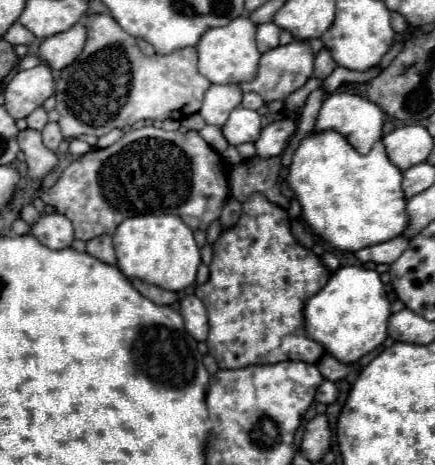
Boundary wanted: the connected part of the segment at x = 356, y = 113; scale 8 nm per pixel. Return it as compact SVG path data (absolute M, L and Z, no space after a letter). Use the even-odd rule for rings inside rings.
M339 90L339 92L331 92L323 100L323 106L321 106L319 114L317 114L317 120L315 120L315 126L313 126L311 134L323 134L323 132L335 130L341 136L345 136L349 140L349 144L353 144L353 148L357 148L357 152L365 154L383 136L381 134L383 122L385 122L385 114L383 114L383 110L377 104L369 102L365 96Z

